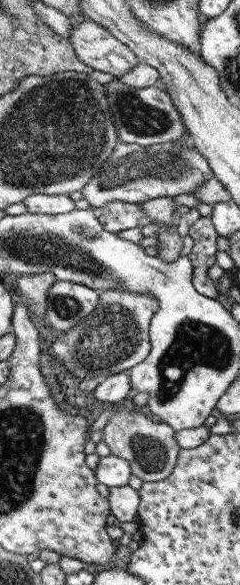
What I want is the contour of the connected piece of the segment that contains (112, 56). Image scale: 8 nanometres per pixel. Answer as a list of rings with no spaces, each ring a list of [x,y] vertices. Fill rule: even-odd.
[[[86,20],[77,24],[67,39],[77,57],[93,71],[121,78],[141,62],[126,44],[95,21]]]

